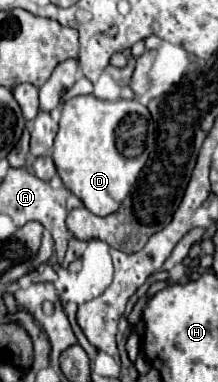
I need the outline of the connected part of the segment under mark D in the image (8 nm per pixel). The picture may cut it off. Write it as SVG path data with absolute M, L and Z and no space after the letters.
M78 95L62 105L52 159L64 187L78 195L94 215L106 217L112 215L130 193L152 149L154 125L142 103L136 99L104 101L94 95Z

